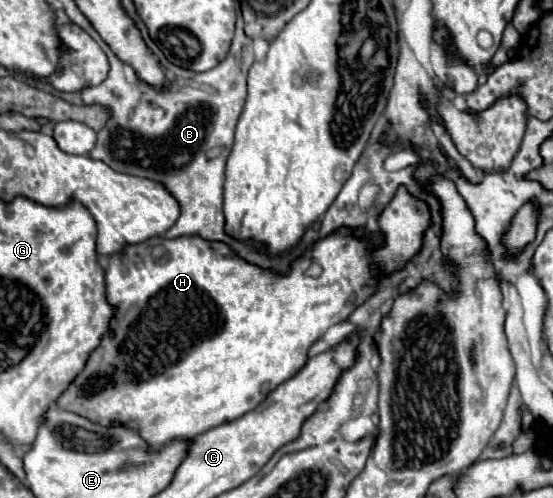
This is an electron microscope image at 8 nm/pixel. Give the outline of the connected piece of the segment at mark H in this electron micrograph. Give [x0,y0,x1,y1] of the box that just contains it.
[56,190,430,452]

